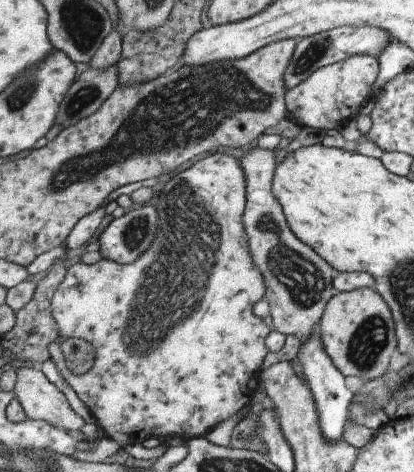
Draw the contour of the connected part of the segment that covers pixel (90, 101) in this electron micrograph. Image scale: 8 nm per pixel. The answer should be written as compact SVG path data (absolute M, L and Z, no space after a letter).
M113 64L107 70L89 66L80 68L71 86L61 98L57 106L57 116L51 126L57 125L63 130L91 116L117 85L115 66L116 64Z

